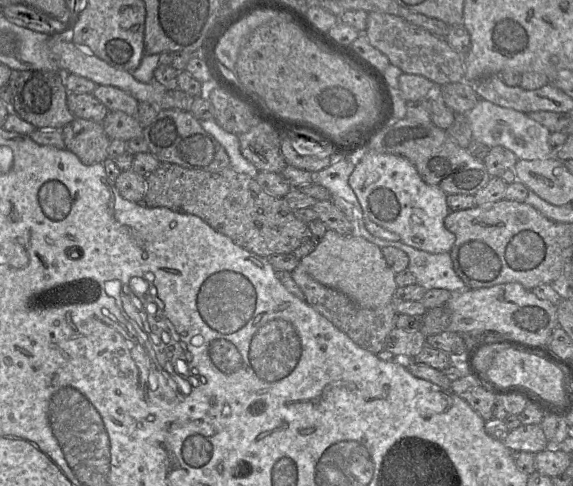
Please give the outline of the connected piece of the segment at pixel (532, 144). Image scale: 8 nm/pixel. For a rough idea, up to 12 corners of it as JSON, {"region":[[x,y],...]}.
{"region":[[479,99],[473,139],[519,160],[552,156],[551,131],[524,112]]}

